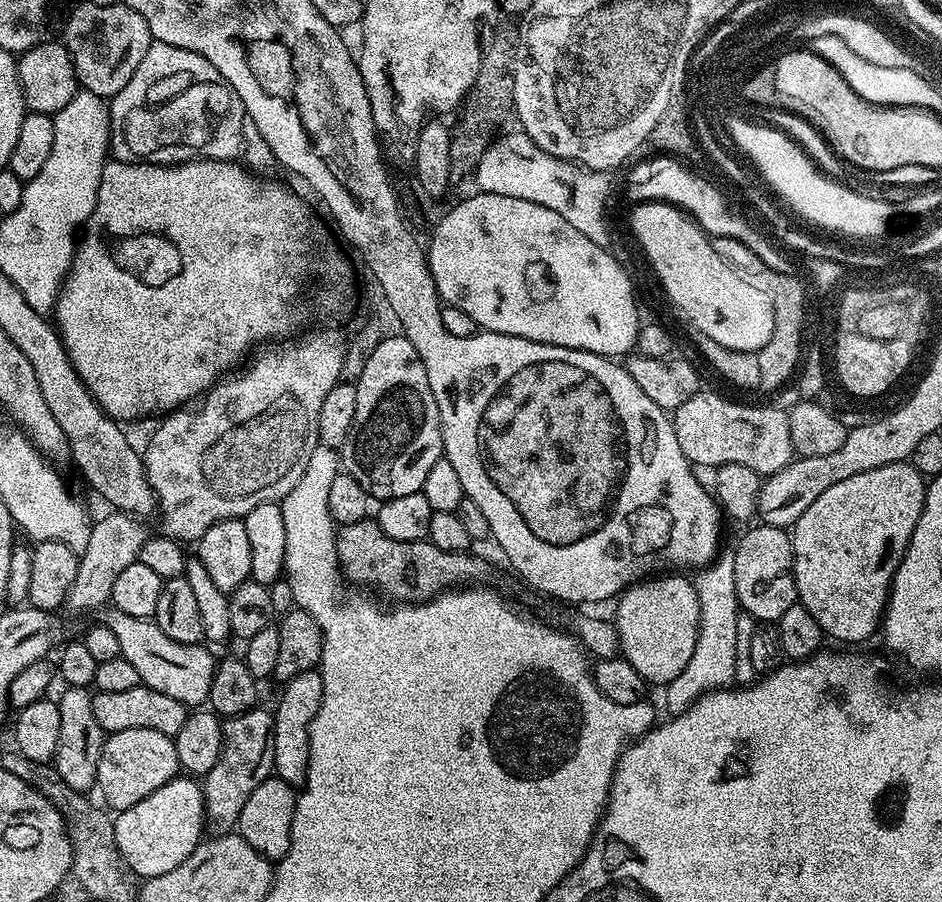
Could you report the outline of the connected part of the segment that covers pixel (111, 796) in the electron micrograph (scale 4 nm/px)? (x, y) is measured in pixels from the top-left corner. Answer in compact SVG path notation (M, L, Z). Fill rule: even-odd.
M122 730L105 739L98 758L95 787L100 788L100 796L109 809L121 812L134 806L134 802L142 802L142 798L154 794L158 786L166 786L175 780L180 771L173 737L158 734L158 730Z

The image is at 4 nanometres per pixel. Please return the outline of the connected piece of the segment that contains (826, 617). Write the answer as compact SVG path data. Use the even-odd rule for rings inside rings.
M910 462L891 464L890 466L878 466L878 470L865 470L863 474L853 474L842 482L834 482L830 490L818 494L810 506L791 525L790 535L792 538L792 573L796 575L796 594L799 603L804 604L806 610L817 619L818 626L824 634L833 636L836 640L845 640L845 645L856 646L859 640L868 640L872 635L877 635L884 619L884 609L888 607L888 591L892 589L892 579L898 570L904 551L908 549L910 538L914 534L914 526L918 526L918 518L924 509L924 493L926 491L925 477L920 475L915 466Z

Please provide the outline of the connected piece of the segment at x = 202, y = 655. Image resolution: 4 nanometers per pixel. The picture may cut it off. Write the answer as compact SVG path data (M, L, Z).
M109 607L104 614L103 624L114 630L120 643L120 654L126 658L126 662L134 665L140 683L150 690L158 690L158 694L178 698L178 702L189 706L200 706L207 701L218 660L204 649L203 643L174 642L174 638L166 638L166 634L162 634L152 618L134 618L130 614L122 614L122 610L114 607Z

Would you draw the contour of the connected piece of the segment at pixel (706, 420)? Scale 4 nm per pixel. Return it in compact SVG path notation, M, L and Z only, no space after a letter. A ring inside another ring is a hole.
M701 390L682 402L682 406L671 413L670 419L678 446L682 446L682 454L686 454L688 463L693 466L701 464L715 470L723 464L738 462L767 478L794 459L792 431L788 413L783 407L755 408L752 404L735 404L716 392Z

